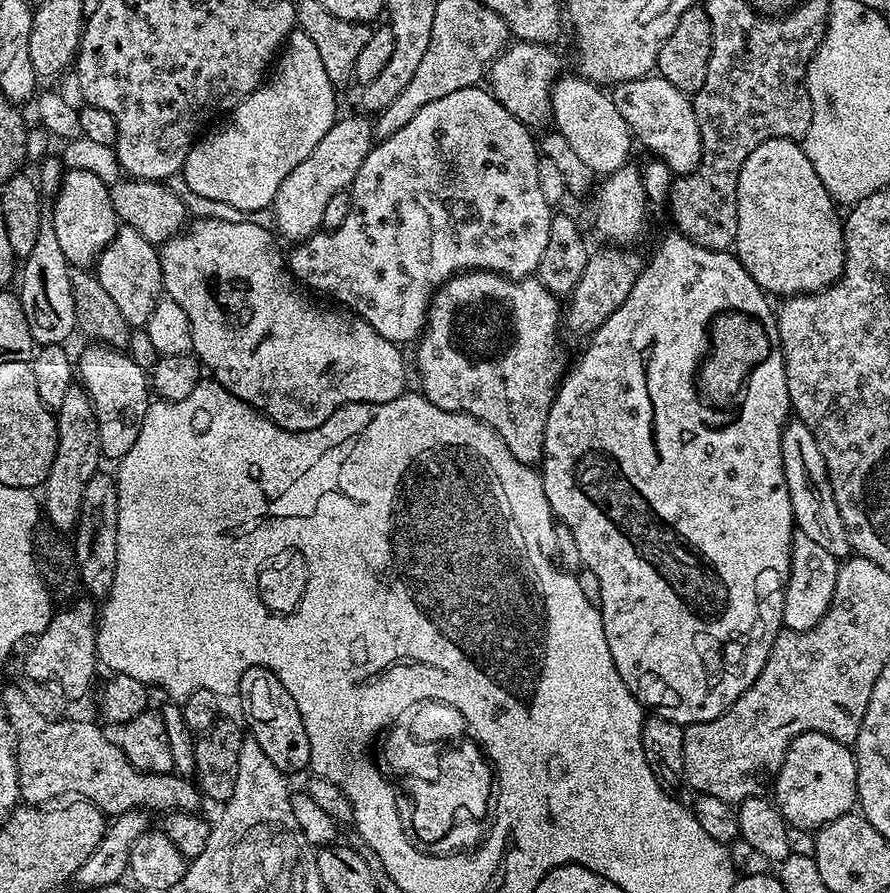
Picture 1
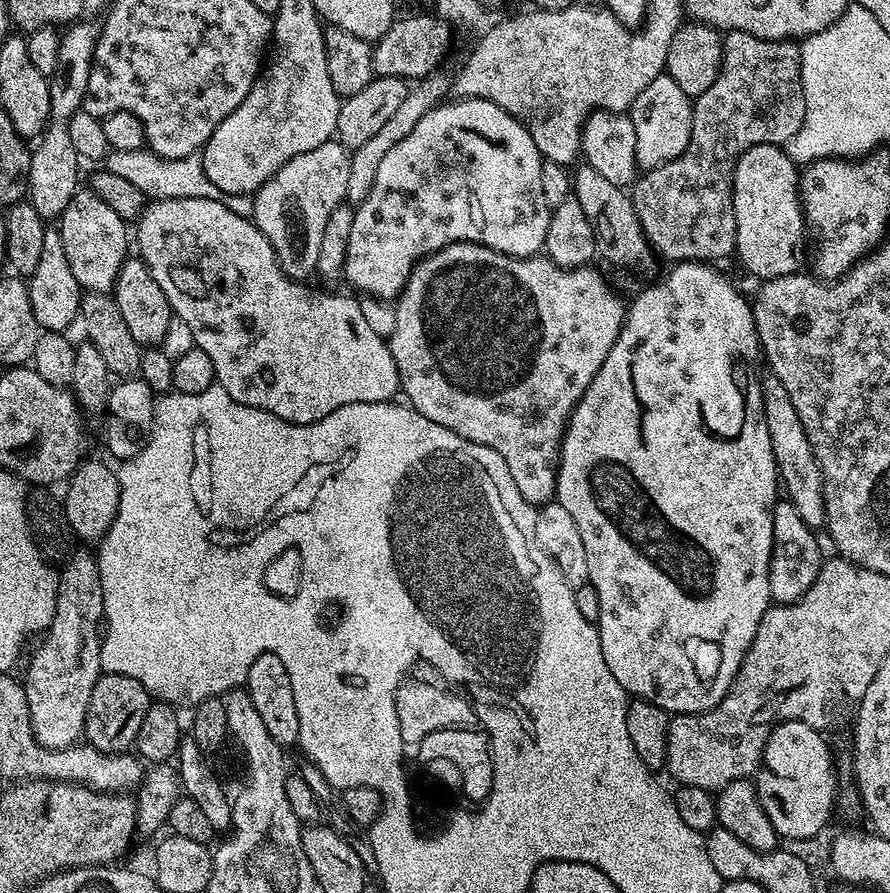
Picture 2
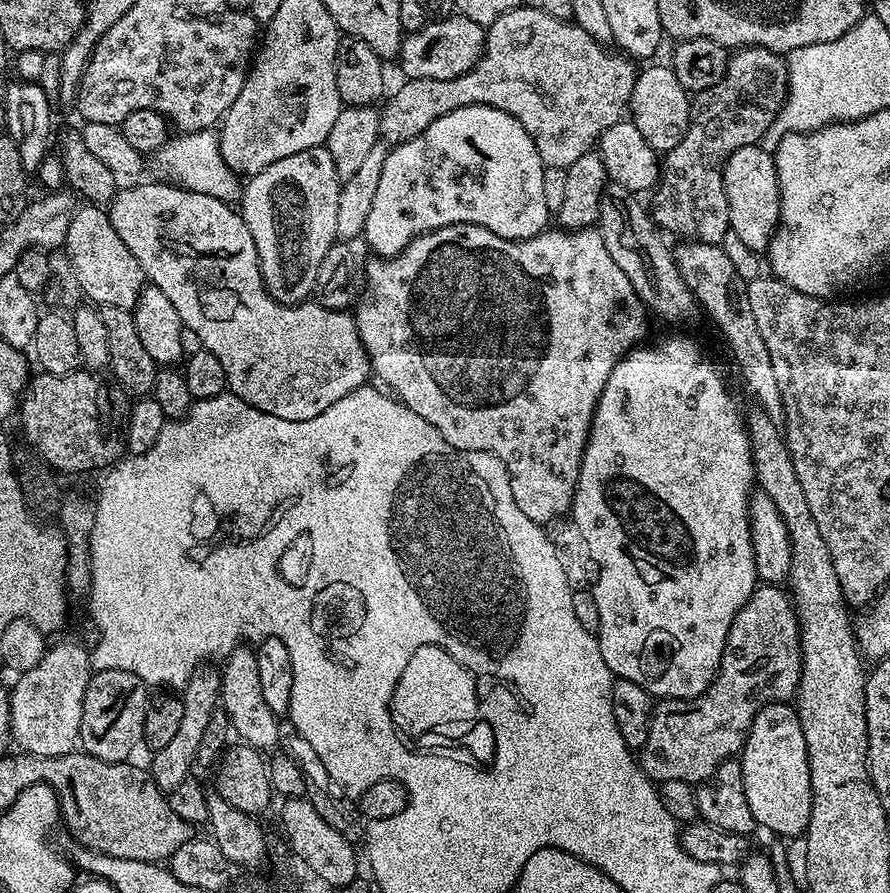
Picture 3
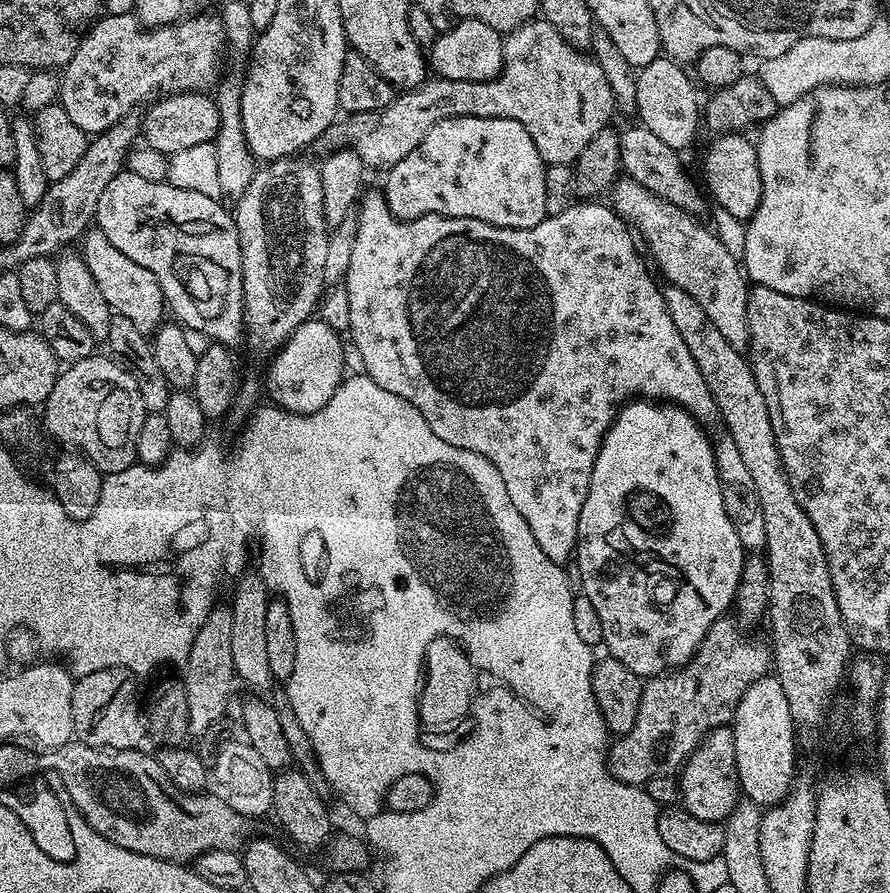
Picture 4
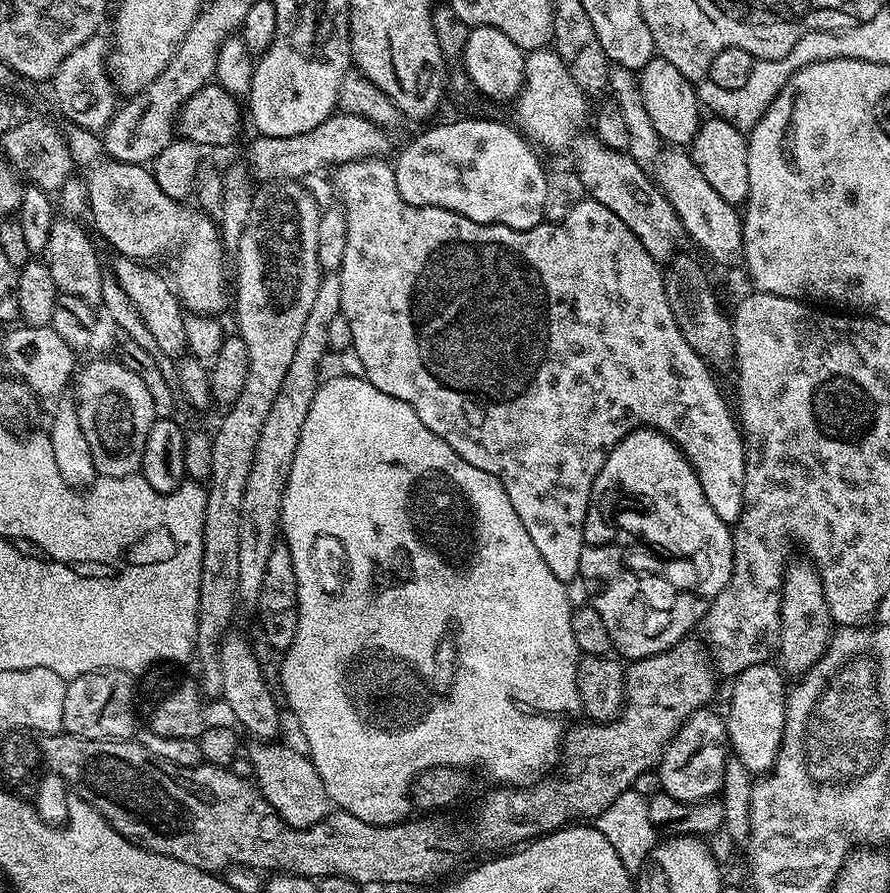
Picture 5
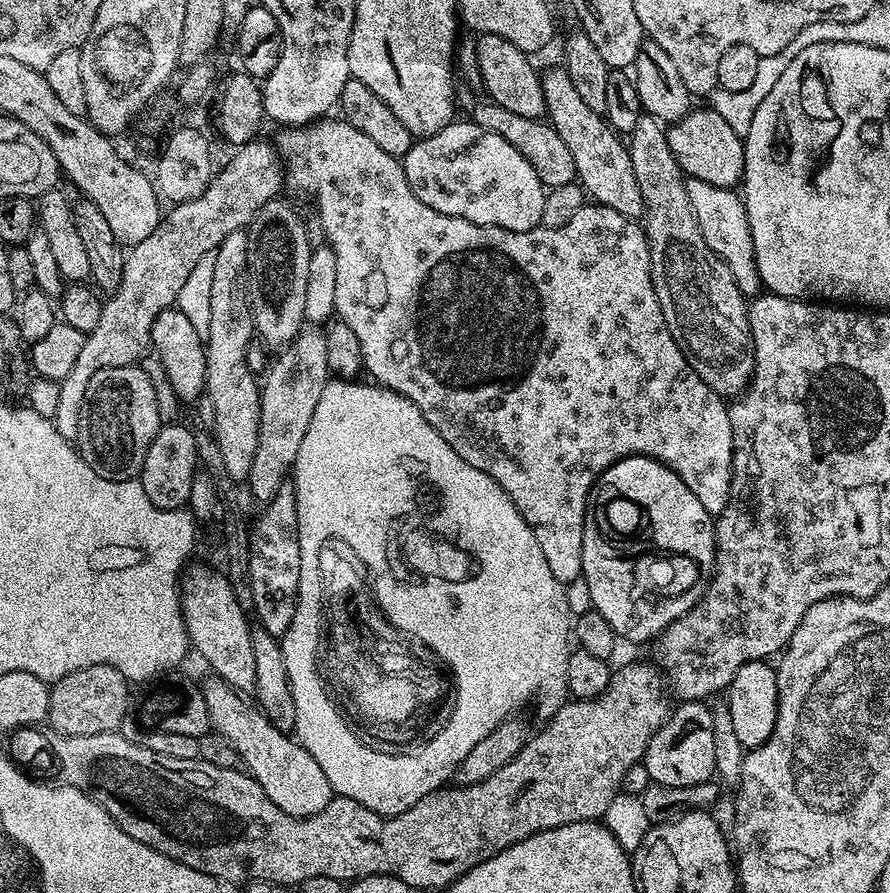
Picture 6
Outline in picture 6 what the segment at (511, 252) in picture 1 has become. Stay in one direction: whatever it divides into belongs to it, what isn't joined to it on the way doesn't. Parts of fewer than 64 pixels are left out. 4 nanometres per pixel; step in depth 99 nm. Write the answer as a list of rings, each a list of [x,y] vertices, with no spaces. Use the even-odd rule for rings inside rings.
[[[453,122],[447,124],[442,130],[438,130],[438,134],[417,139],[415,143],[413,143],[412,149],[403,156],[402,163],[404,165],[404,173],[406,174],[406,182],[410,182],[410,190],[414,190],[414,194],[418,194],[419,200],[426,202],[426,206],[430,206],[430,210],[438,210],[438,214],[453,216],[454,218],[466,218],[475,224],[498,226],[502,230],[514,230],[515,232],[525,232],[531,228],[541,227],[542,202],[544,201],[546,187],[543,182],[539,180],[537,174],[534,172],[534,168],[530,166],[530,162],[528,162],[514,146],[506,142],[506,138],[499,137],[498,134],[492,134],[489,130],[480,129],[478,125],[473,122],[466,122],[466,124]]]

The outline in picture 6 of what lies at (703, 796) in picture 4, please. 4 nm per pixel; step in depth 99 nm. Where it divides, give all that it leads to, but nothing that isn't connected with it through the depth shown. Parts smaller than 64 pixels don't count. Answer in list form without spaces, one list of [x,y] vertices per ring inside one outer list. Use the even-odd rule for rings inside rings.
[[[686,700],[671,709],[668,721],[650,738],[642,763],[652,783],[662,786],[698,786],[716,776],[712,708],[699,700]]]

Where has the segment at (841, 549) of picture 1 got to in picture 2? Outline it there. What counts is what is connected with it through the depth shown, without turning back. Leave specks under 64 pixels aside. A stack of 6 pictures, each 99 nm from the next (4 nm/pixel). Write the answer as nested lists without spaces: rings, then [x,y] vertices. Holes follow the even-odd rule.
[[[771,374],[762,380],[764,389],[764,417],[766,430],[770,430],[770,442],[774,450],[776,467],[782,488],[786,491],[787,499],[791,500],[794,510],[802,514],[802,522],[813,530],[825,527],[826,506],[824,505],[824,479],[814,458],[814,450],[810,440],[806,438],[806,430],[802,430],[802,421],[798,418],[798,410],[794,410],[794,402],[790,402],[790,394],[786,394],[786,386],[778,382],[778,378]]]

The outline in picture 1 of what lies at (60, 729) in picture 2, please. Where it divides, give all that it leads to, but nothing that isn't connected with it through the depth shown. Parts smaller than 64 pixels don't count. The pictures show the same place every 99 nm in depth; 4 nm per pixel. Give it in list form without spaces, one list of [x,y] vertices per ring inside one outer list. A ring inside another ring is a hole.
[[[77,598],[60,610],[35,637],[36,645],[24,660],[24,672],[30,679],[57,684],[72,700],[87,694],[96,676],[96,664],[98,668],[98,608],[91,599],[85,599]]]

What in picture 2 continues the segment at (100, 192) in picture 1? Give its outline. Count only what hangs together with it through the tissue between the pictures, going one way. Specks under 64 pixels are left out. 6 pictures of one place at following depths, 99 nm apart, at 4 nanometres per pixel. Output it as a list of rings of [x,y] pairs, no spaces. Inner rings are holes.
[[[80,190],[58,218],[58,231],[66,262],[70,266],[70,274],[74,274],[81,289],[84,292],[111,293],[119,271],[130,256],[130,228],[126,221],[118,218],[114,209],[106,206],[106,202],[98,198],[98,194],[91,190]]]

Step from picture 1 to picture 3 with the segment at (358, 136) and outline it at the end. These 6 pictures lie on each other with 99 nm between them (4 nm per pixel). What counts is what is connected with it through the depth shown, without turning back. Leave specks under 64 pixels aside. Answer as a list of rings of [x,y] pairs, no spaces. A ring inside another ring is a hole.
[[[321,146],[290,154],[290,158],[278,158],[278,162],[270,162],[266,170],[251,177],[243,185],[238,211],[250,230],[250,238],[254,238],[264,289],[279,304],[302,304],[312,296],[314,282],[318,278],[318,266],[322,266],[326,250],[330,250],[330,246],[338,240],[336,231],[341,183],[334,158],[330,158],[330,150],[327,146]]]

